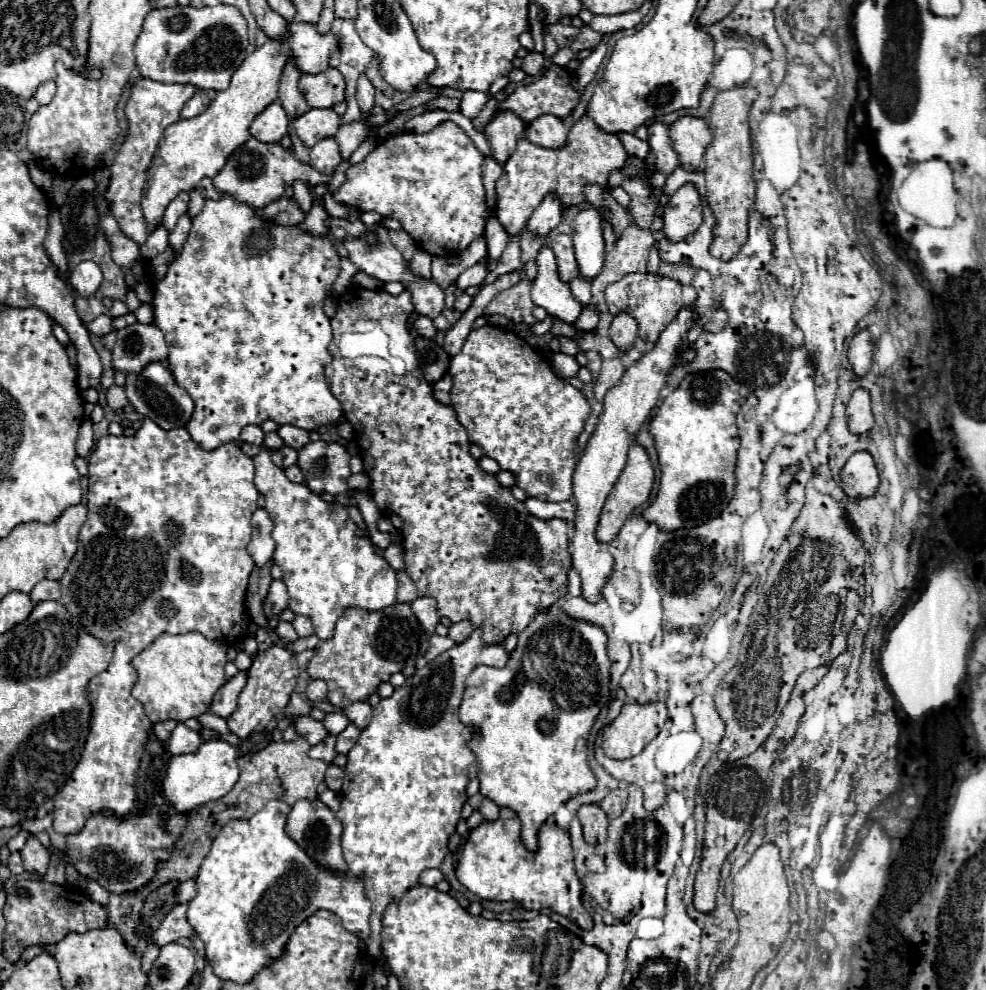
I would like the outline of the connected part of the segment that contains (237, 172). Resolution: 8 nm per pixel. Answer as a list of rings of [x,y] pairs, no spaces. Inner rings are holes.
[[[250,138],[246,144],[236,148],[230,156],[224,168],[214,176],[214,186],[222,194],[230,194],[236,200],[242,200],[254,208],[262,208],[270,204],[272,200],[284,196],[286,186],[290,186],[294,180],[302,180],[306,186],[314,184],[328,184],[332,180],[330,174],[322,174],[314,170],[312,166],[304,166],[296,156],[282,148],[280,144],[266,144],[256,138]]]

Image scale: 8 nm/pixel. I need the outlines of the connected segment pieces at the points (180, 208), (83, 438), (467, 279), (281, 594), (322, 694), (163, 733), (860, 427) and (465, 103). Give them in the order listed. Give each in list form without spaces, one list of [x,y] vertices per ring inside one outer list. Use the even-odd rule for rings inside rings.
[[[180,192],[180,194],[178,194],[178,196],[166,206],[166,212],[164,212],[162,224],[164,224],[168,230],[172,230],[174,224],[176,224],[176,220],[188,210],[188,200],[190,200],[188,192]]]
[[[84,420],[82,426],[80,426],[78,440],[76,440],[76,452],[78,452],[78,456],[88,458],[92,446],[94,446],[94,440],[92,440],[92,420]]]
[[[474,264],[472,268],[468,268],[468,270],[464,270],[460,274],[460,278],[456,280],[456,286],[462,288],[462,290],[466,290],[468,286],[480,286],[484,282],[486,274],[488,272],[486,272],[486,266],[484,264]]]
[[[272,580],[268,596],[266,596],[266,604],[264,604],[264,614],[280,614],[284,608],[288,606],[288,592],[286,592],[286,584],[282,580]]]
[[[312,680],[306,688],[306,698],[310,702],[320,702],[326,698],[326,682],[324,680]]]
[[[166,720],[166,722],[158,722],[158,724],[154,724],[154,734],[156,734],[156,738],[160,740],[160,742],[164,742],[170,734],[172,734],[172,730],[176,728],[176,720]]]
[[[858,388],[852,394],[852,398],[846,406],[846,414],[848,414],[848,428],[850,428],[852,434],[866,434],[874,426],[868,390]]]
[[[468,90],[464,96],[462,96],[462,102],[460,102],[460,112],[466,116],[466,118],[476,118],[478,112],[482,110],[484,102],[486,102],[486,96],[488,94],[480,94],[480,92],[474,92],[474,90]]]

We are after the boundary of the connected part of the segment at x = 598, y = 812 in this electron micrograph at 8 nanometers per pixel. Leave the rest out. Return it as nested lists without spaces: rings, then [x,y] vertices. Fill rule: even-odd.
[[[588,804],[578,810],[578,818],[584,828],[584,840],[590,844],[602,844],[606,840],[608,816],[598,804]]]

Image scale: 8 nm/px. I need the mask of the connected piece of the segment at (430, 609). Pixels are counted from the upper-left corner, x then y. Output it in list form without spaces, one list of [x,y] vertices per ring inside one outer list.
[[[418,598],[412,602],[412,610],[416,614],[416,618],[420,620],[420,624],[424,626],[424,630],[428,634],[434,632],[440,616],[438,616],[438,608],[436,608],[436,600],[432,598]]]

